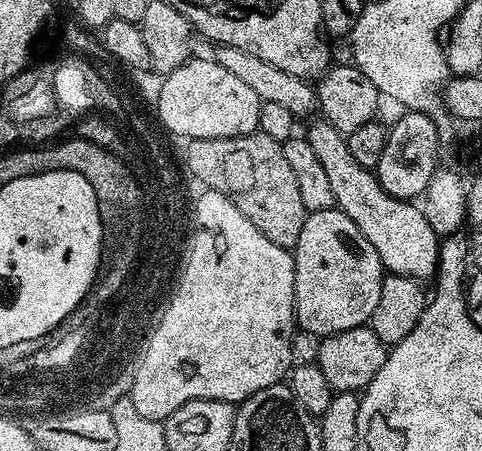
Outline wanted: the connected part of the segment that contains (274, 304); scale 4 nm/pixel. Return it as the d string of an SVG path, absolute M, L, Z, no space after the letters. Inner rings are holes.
M208 190L206 199L201 199L197 204L198 240L192 241L192 255L188 259L184 269L184 277L180 280L180 289L176 289L176 298L172 305L168 305L166 319L160 320L158 335L152 336L150 352L144 353L142 363L142 375L137 375L130 387L129 397L136 407L136 412L141 417L165 421L180 405L184 405L193 399L211 399L212 401L224 401L235 405L243 403L252 393L260 393L260 389L268 389L272 385L283 382L291 370L294 359L294 331L296 332L296 320L294 317L294 257L287 248L276 245L232 205L228 197L219 191Z

